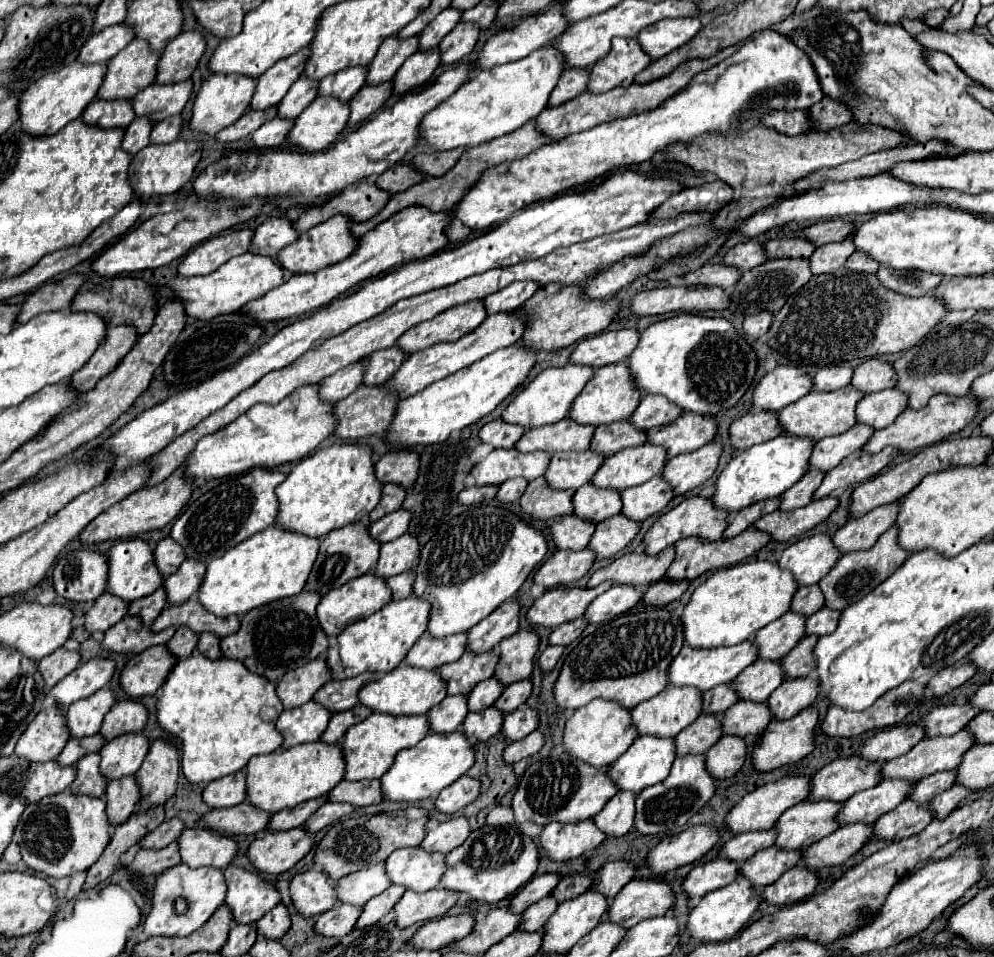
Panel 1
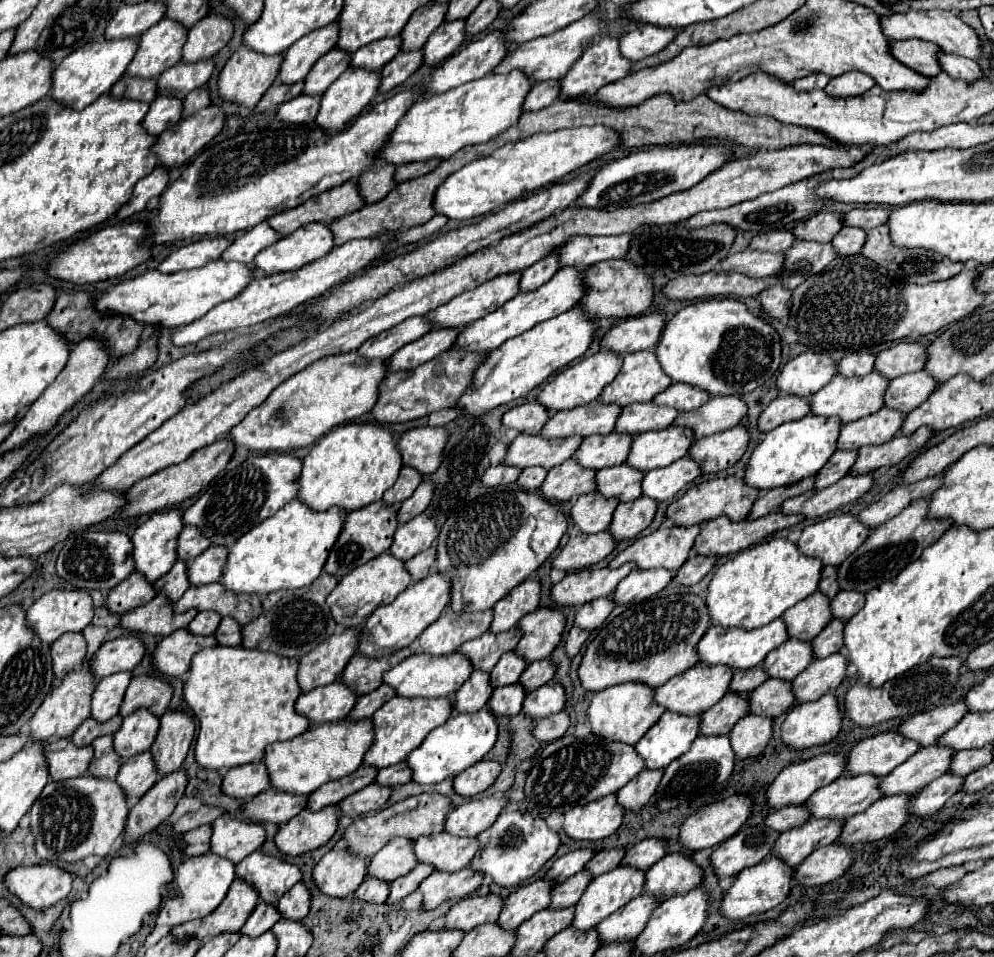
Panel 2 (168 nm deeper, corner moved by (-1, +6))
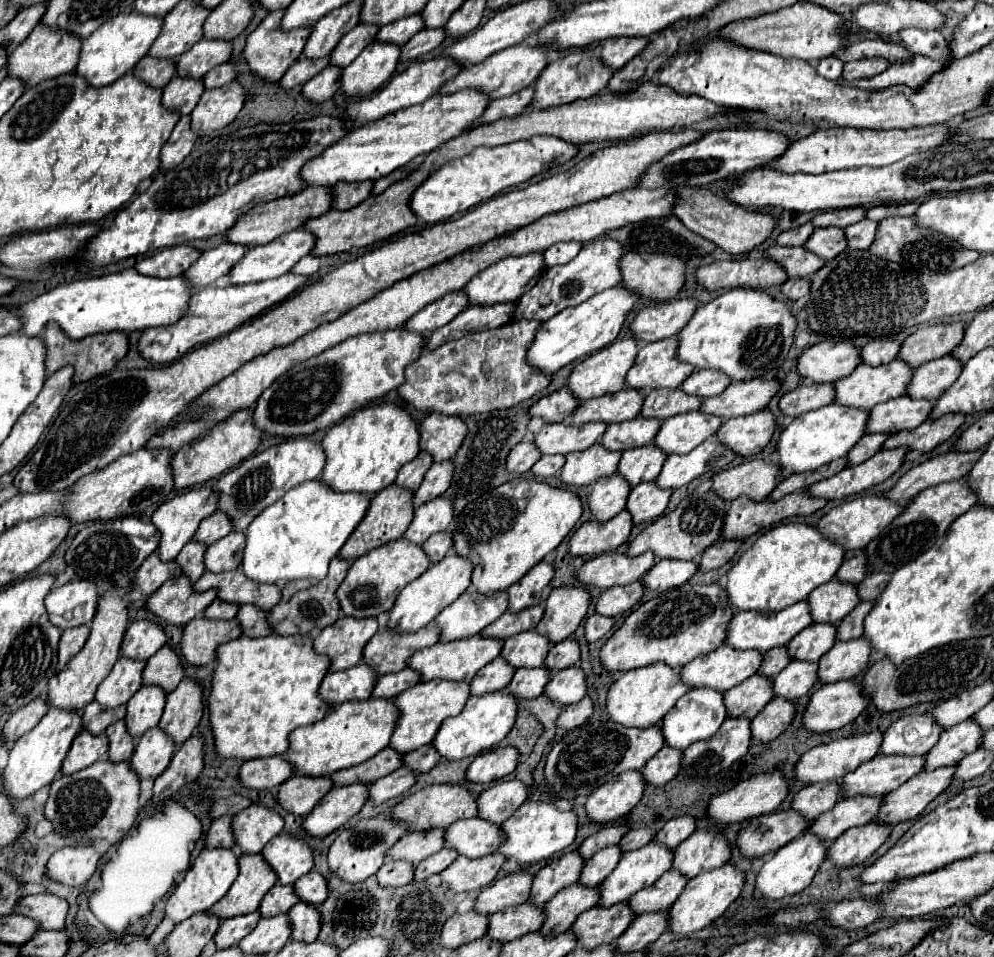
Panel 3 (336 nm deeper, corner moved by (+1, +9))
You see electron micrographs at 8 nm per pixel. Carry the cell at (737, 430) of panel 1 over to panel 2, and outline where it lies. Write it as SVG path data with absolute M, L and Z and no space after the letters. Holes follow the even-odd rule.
M778 396L770 402L770 406L758 418L758 426L762 432L770 432L776 426L792 420L800 420L810 414L810 398L800 396Z

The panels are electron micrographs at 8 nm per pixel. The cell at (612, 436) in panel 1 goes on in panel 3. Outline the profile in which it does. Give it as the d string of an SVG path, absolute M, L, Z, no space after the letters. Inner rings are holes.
M654 389L644 395L640 417L668 419L670 415L680 415L686 411L694 411L698 407L700 407L700 399L696 399L694 395L684 395L678 389Z

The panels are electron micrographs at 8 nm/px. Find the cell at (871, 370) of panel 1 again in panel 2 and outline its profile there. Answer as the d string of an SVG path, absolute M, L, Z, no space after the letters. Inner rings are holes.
M900 342L894 348L888 348L878 354L876 360L876 372L884 374L886 378L898 378L902 374L918 372L924 368L928 352L926 344L916 342Z

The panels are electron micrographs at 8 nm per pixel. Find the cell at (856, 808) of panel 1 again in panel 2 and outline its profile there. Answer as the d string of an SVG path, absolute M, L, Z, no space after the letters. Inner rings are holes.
M926 746L912 754L904 764L892 770L880 780L880 790L884 796L892 794L916 794L922 786L930 784L934 778L942 776L950 768L954 748L950 746Z

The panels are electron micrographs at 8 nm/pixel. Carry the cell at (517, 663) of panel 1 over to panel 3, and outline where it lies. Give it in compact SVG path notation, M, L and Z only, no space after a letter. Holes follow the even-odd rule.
M580 587L552 589L550 597L544 601L544 617L536 625L536 633L548 637L552 645L560 643L570 637L586 617L588 603L590 595Z

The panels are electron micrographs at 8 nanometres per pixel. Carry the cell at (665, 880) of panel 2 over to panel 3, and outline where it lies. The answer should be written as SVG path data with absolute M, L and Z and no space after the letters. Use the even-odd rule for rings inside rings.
M706 827L706 829L694 831L684 843L680 843L674 849L672 869L674 871L682 871L686 879L692 879L692 877L700 875L702 871L712 871L712 869L724 865L728 859L730 859L730 847L728 847L722 831L718 827Z

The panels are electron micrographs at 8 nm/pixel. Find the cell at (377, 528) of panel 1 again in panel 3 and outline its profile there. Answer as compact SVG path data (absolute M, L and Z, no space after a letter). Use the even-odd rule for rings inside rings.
M442 461L442 463L434 463L428 473L424 475L422 485L418 487L418 491L414 493L414 507L420 507L436 497L440 497L452 481L452 471L454 471L454 463L452 461Z

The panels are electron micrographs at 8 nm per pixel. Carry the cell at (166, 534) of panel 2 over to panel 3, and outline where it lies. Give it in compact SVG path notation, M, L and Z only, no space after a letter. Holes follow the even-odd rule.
M190 489L190 491L184 491L180 495L172 497L170 501L162 503L152 515L152 525L160 533L160 543L158 543L158 549L156 549L156 553L160 555L160 561L164 561L164 563L174 561L176 555L180 553L180 549L192 539L194 531L198 529L198 523L206 515L212 515L214 511L216 511L214 489Z

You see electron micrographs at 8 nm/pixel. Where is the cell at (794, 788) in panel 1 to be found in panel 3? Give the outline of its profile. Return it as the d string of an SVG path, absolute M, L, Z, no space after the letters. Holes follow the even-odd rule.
M874 731L874 733L868 733L868 735L858 735L858 737L844 737L844 739L838 739L838 741L832 741L832 743L826 743L826 745L818 745L810 751L806 751L796 767L794 767L794 779L800 781L802 785L810 785L810 783L826 783L826 781L838 781L842 779L842 775L850 773L852 769L856 769L858 765L862 765L864 761L870 761L878 751L880 747L880 741L882 739L882 733Z

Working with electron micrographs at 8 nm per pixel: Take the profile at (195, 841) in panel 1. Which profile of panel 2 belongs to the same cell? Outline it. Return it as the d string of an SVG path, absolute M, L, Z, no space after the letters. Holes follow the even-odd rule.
M222 816L218 818L218 822L212 822L210 852L238 864L248 854L256 852L264 844L264 840L266 840L266 830L262 824L250 820L238 820L232 816Z

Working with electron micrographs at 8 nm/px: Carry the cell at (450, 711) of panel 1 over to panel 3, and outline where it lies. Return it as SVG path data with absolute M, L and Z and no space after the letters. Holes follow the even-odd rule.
M496 657L492 663L482 667L470 683L470 695L486 695L492 691L502 691L514 675L514 669L502 659Z

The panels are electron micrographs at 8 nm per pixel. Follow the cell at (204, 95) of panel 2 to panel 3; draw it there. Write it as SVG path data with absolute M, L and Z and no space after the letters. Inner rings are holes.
M222 63L218 65L216 69L208 71L204 77L202 77L202 83L206 89L218 89L226 83L230 83L234 79L234 67L228 65L228 63Z

